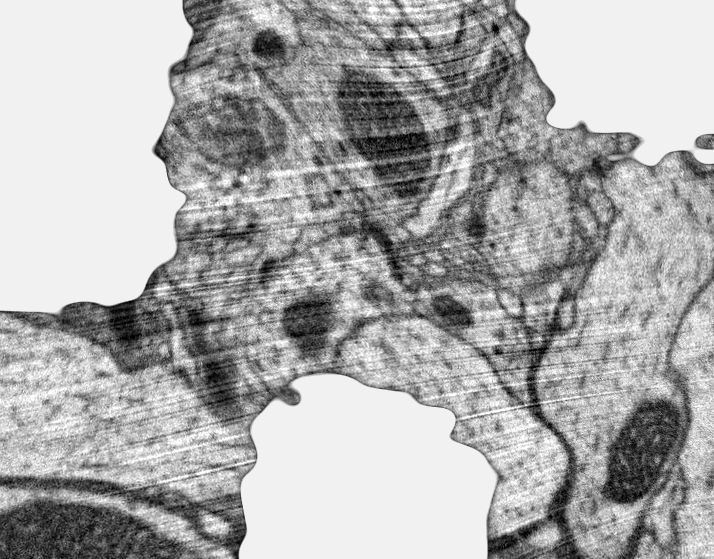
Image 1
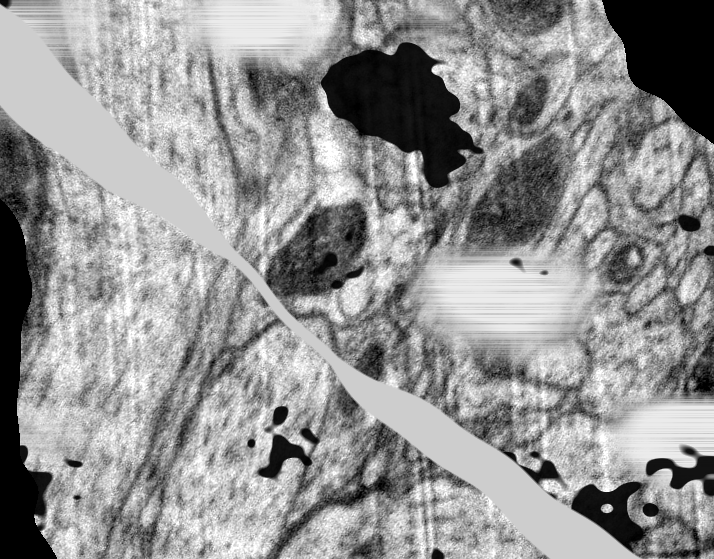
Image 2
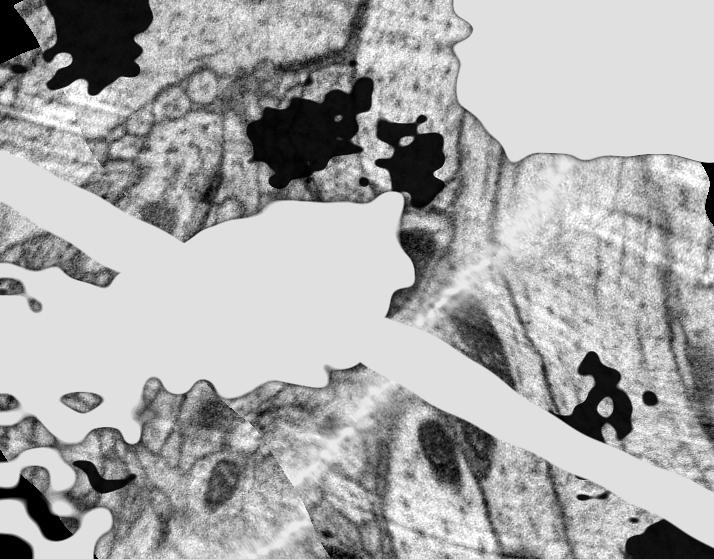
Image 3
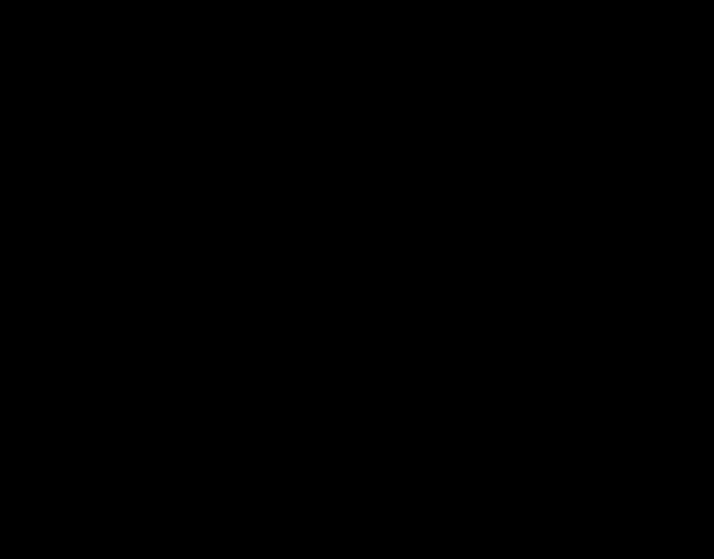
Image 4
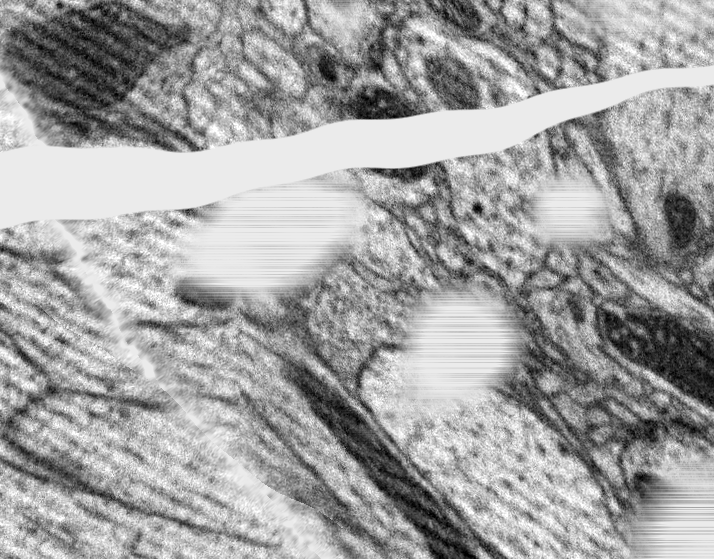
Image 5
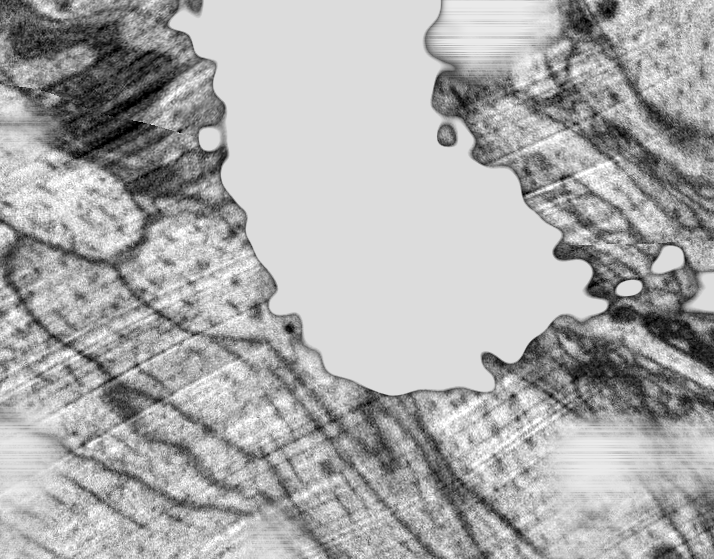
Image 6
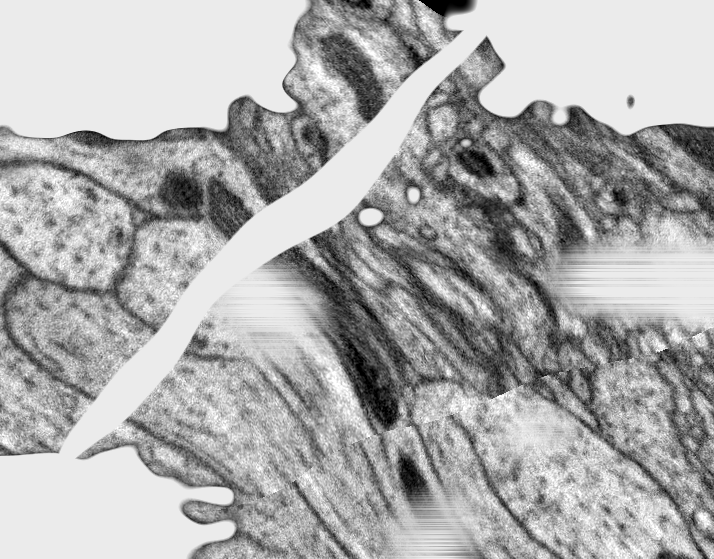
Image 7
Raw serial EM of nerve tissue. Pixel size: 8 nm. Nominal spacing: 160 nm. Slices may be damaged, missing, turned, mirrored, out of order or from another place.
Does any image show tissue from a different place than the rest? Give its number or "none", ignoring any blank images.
none

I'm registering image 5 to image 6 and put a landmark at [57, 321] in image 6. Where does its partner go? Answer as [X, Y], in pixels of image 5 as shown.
[68, 369]

